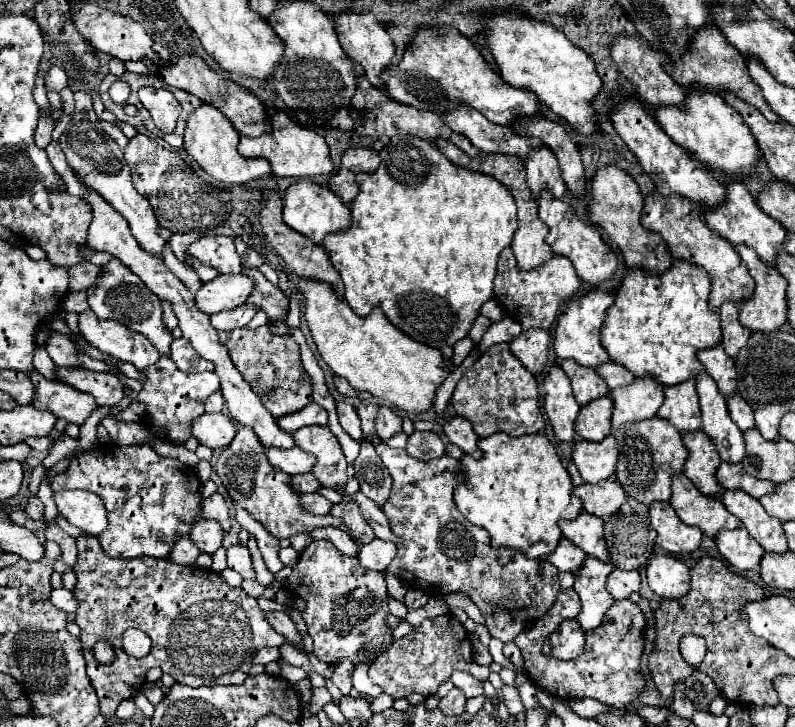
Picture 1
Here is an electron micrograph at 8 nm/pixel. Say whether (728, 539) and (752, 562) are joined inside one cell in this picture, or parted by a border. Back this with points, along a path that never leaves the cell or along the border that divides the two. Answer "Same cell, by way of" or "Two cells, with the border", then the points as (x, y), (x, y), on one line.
Same cell, by way of (740, 559)

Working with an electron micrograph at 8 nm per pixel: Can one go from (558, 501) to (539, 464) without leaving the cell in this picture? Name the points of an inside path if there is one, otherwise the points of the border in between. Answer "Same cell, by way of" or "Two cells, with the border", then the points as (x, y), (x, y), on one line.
Same cell, by way of (545, 483)

